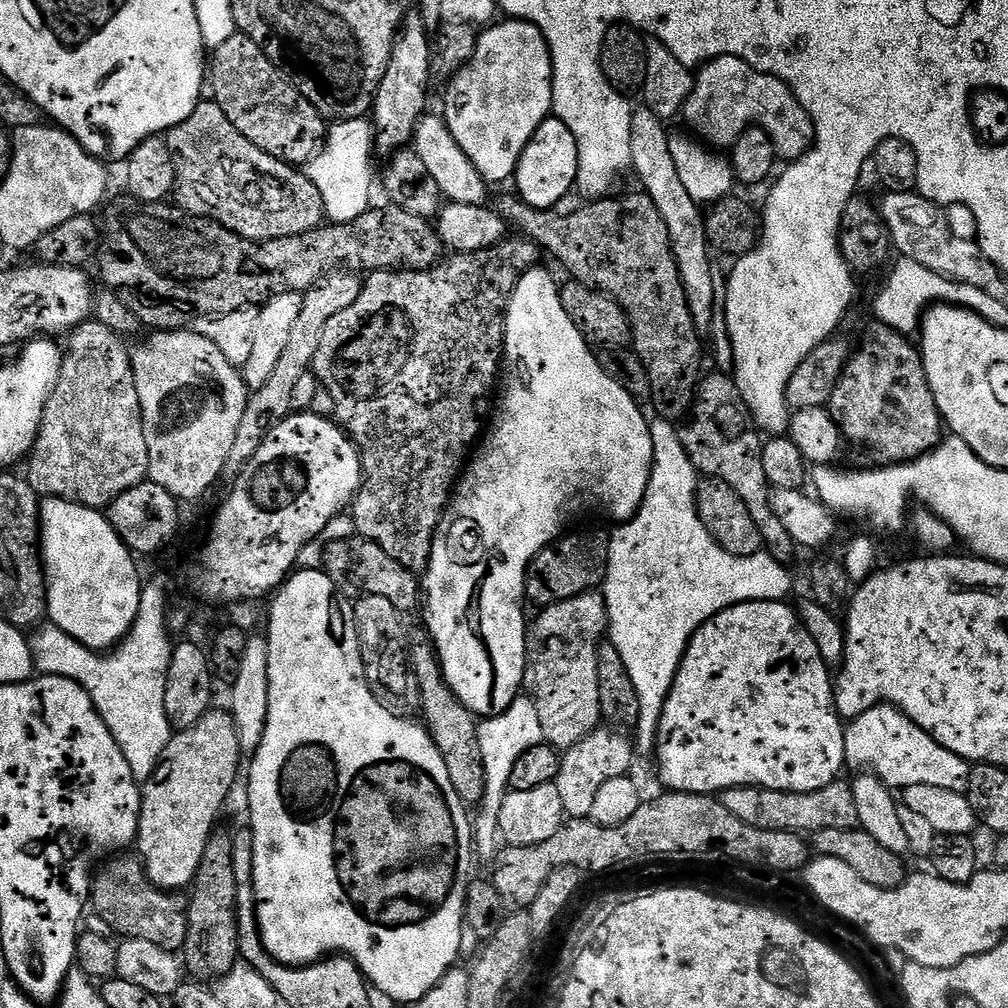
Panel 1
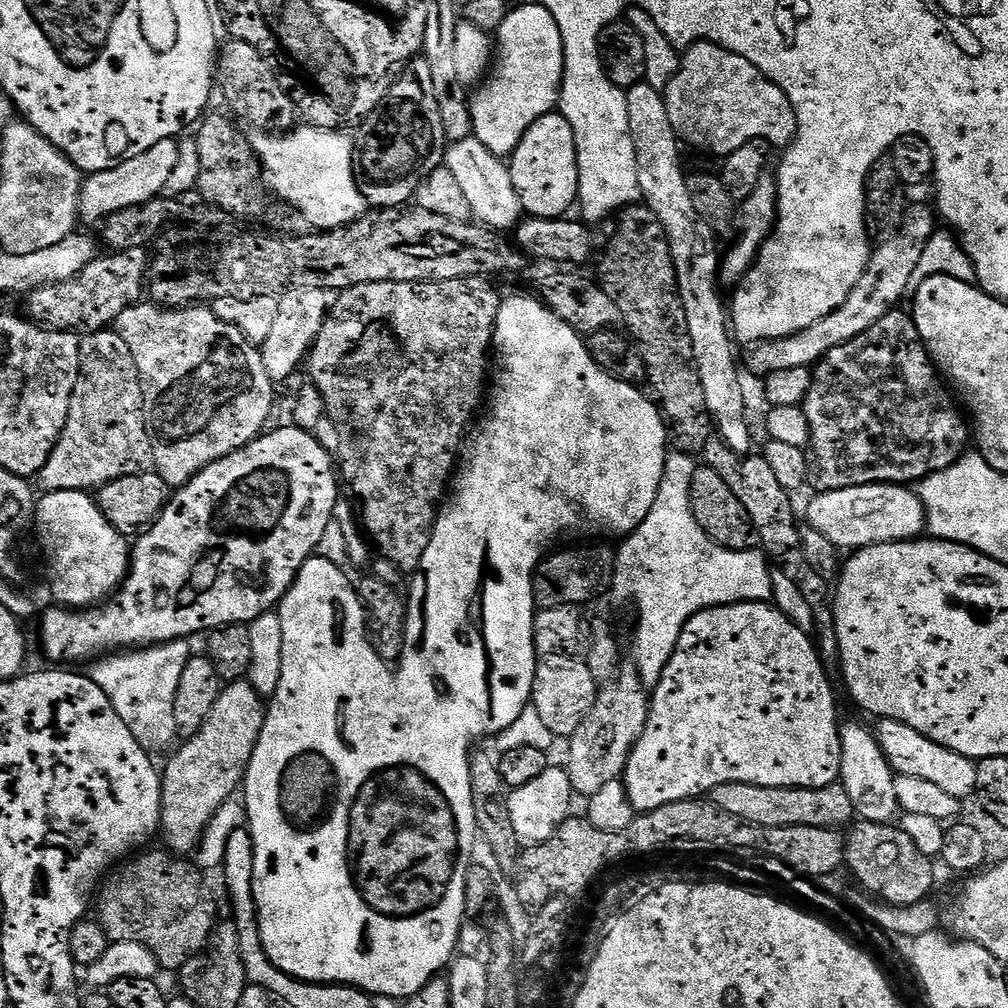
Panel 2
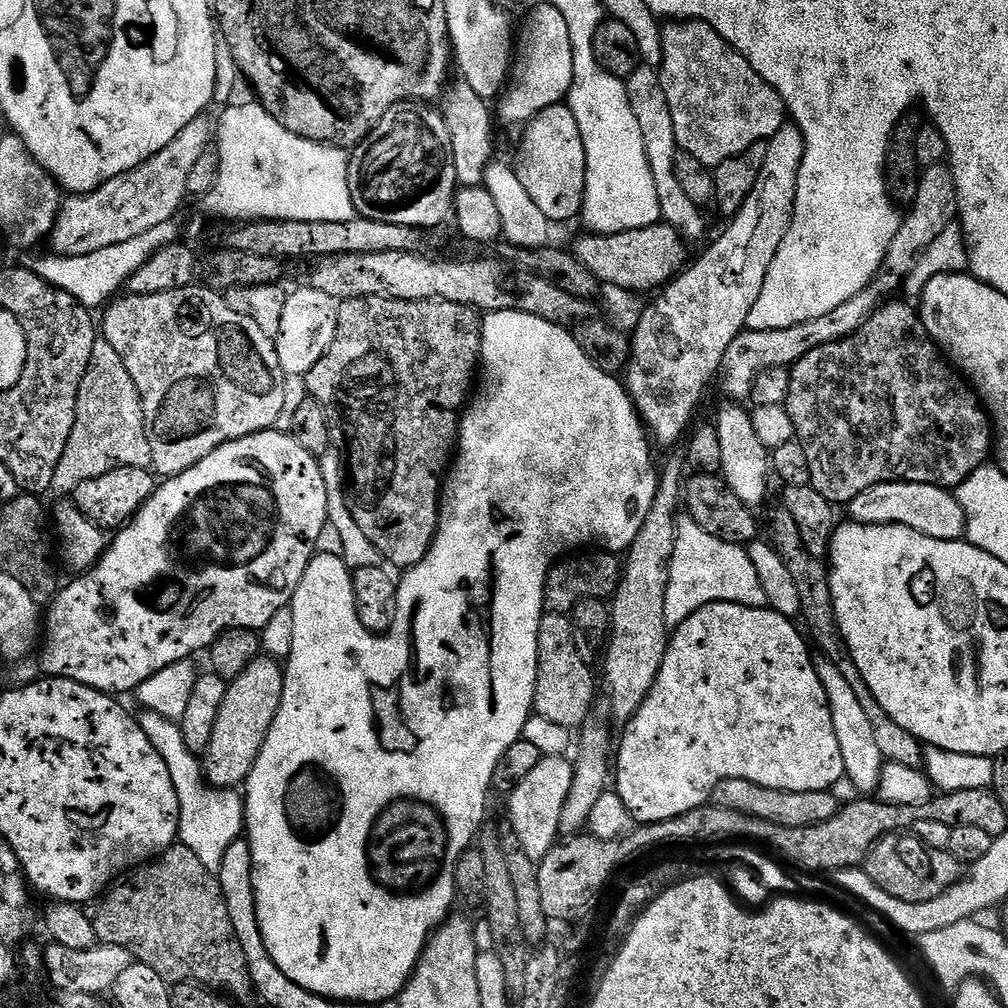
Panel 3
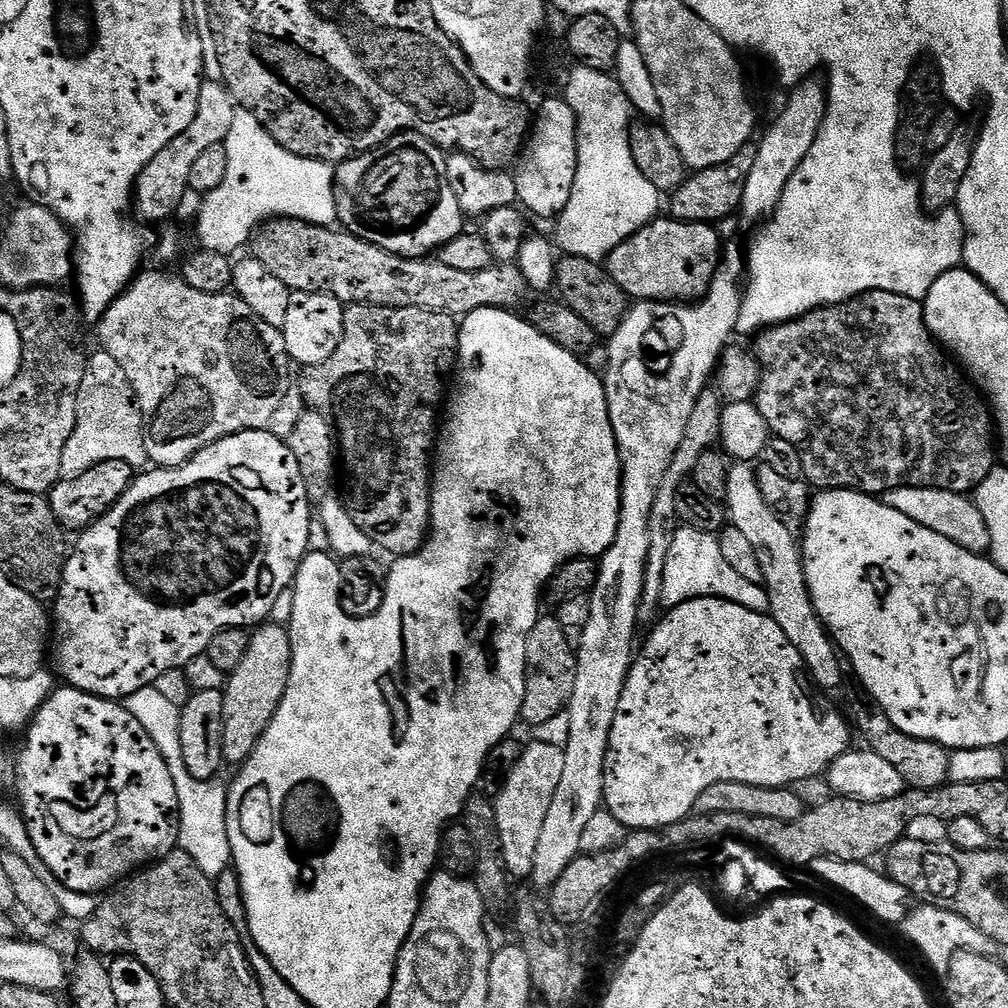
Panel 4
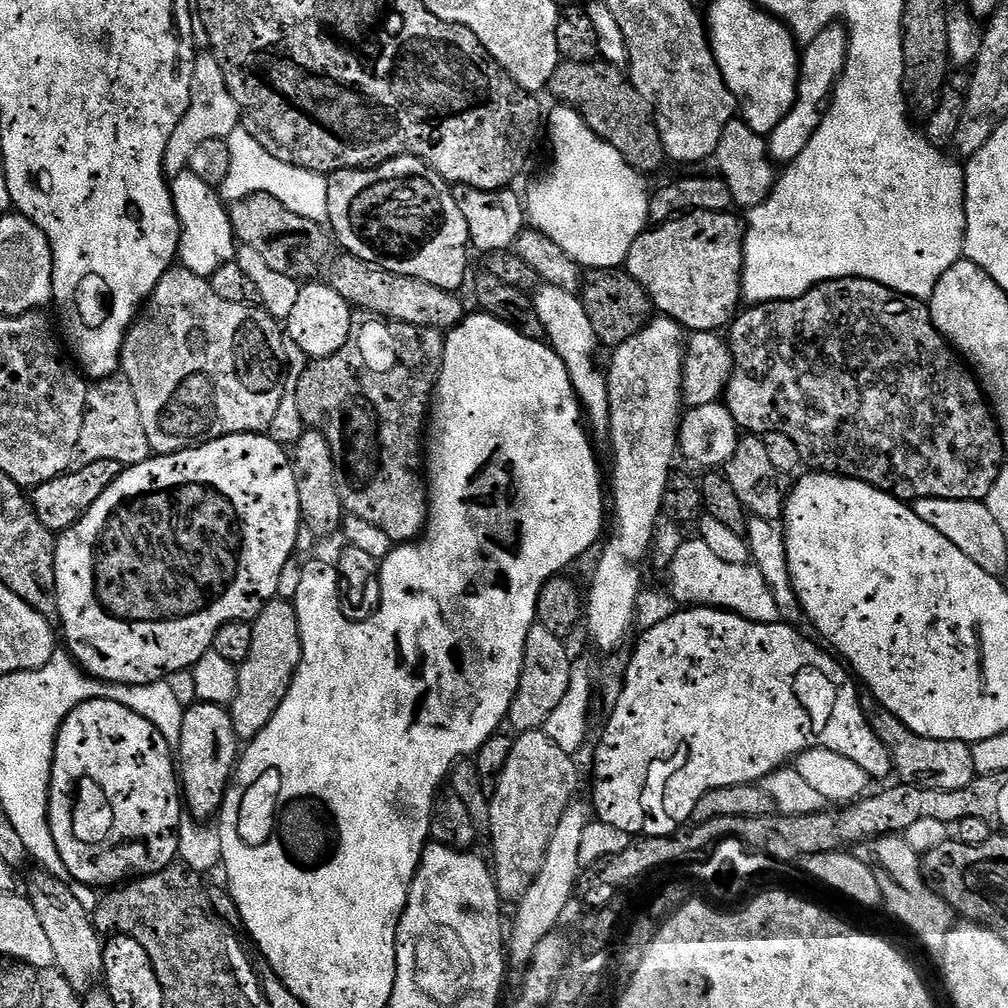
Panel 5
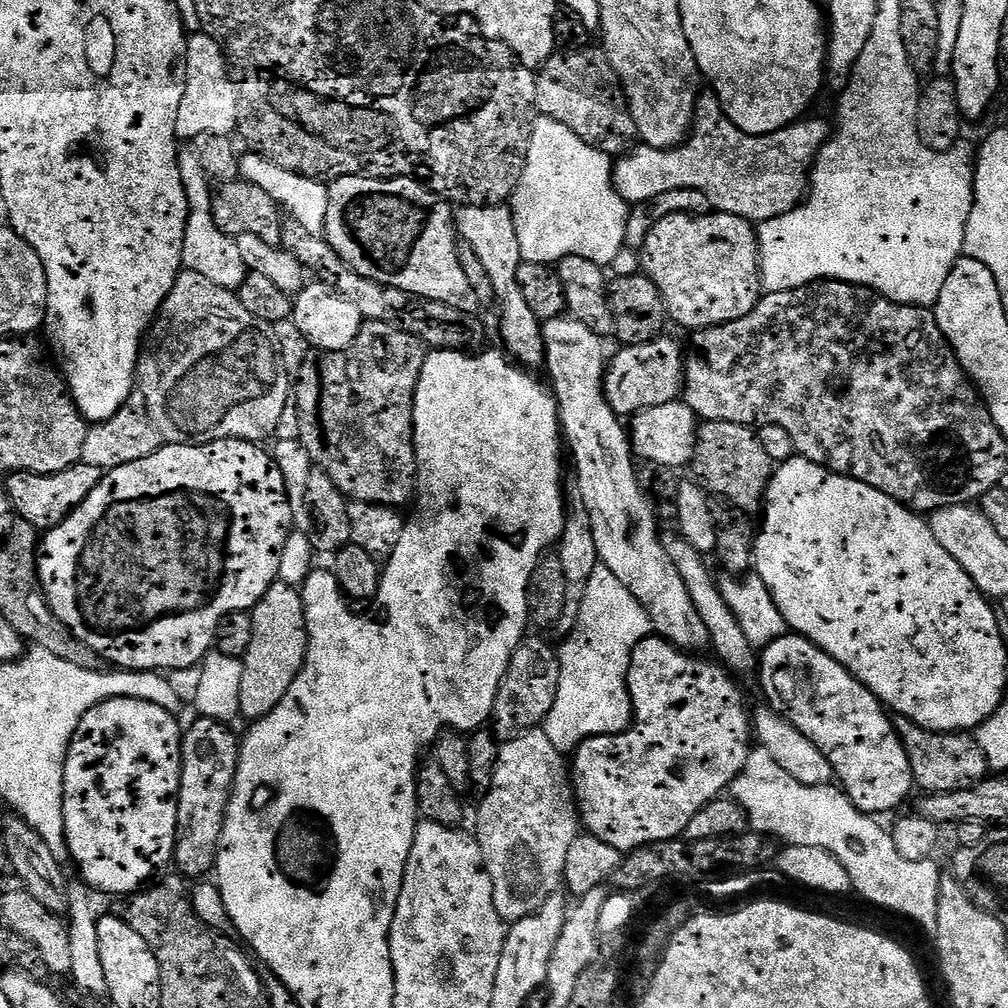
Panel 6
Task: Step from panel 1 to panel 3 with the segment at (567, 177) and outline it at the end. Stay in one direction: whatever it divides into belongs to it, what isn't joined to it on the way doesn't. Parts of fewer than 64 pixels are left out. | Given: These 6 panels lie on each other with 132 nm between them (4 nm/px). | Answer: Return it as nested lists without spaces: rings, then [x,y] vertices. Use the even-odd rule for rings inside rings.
[[[567,103],[555,104],[528,121],[523,132],[520,161],[514,169],[524,189],[548,221],[577,219],[584,207],[586,150],[574,114]]]

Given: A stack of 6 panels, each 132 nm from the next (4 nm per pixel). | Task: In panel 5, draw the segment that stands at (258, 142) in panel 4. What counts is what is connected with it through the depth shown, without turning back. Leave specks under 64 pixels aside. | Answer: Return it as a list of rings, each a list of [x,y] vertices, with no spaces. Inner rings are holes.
[[[243,126],[235,128],[226,139],[230,150],[230,174],[222,189],[225,201],[235,202],[253,196],[255,192],[270,194],[278,198],[286,210],[294,210],[294,214],[302,214],[302,218],[310,218],[310,222],[321,226],[328,224],[327,175],[278,162],[274,154],[262,150],[262,146],[254,142],[252,135]]]

